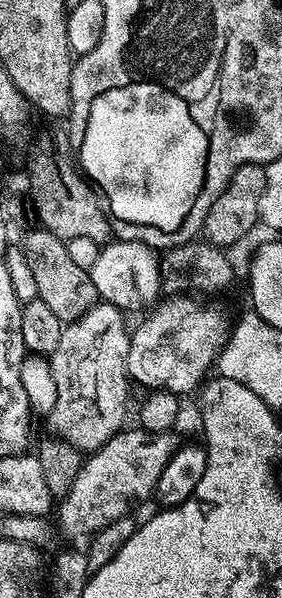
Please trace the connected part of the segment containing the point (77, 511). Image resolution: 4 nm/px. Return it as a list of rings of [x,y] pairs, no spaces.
[[[124,428],[100,450],[88,453],[82,459],[82,466],[72,487],[58,503],[60,528],[71,538],[86,539],[113,524],[118,518],[128,517],[138,502],[154,495],[155,485],[157,480],[161,480],[165,464],[169,464],[176,452],[175,436],[171,432],[150,434],[142,428]]]

